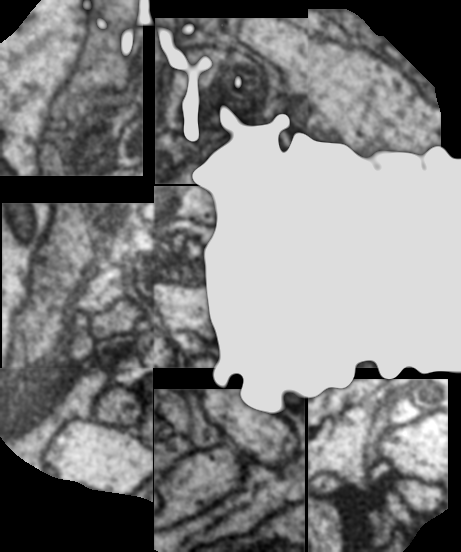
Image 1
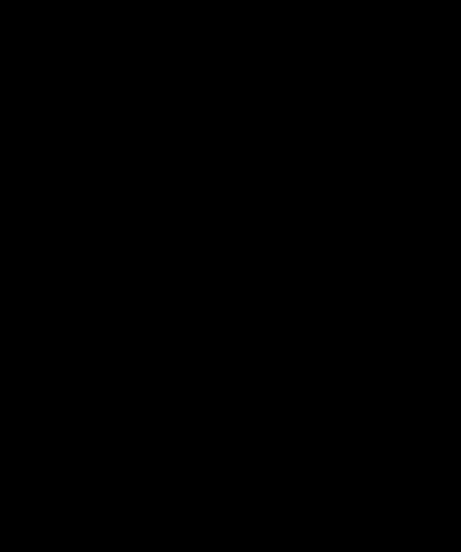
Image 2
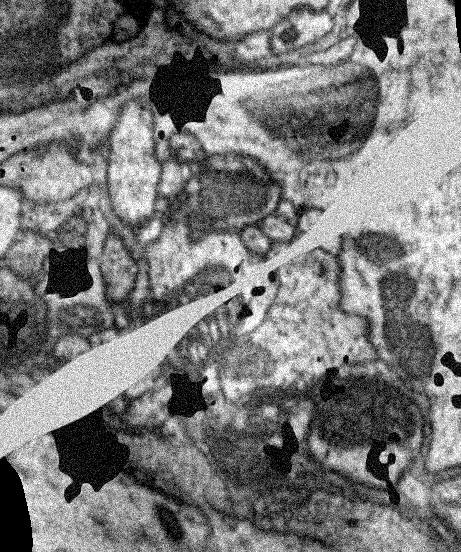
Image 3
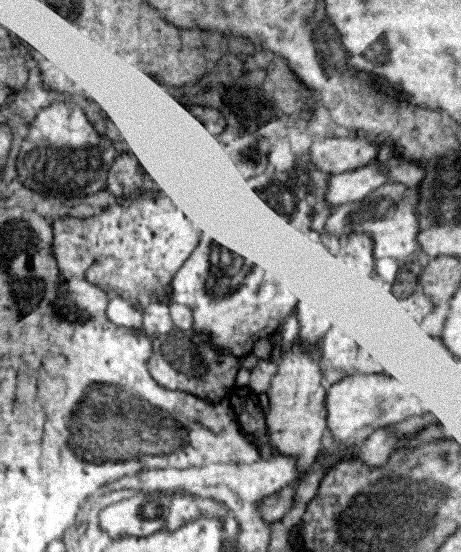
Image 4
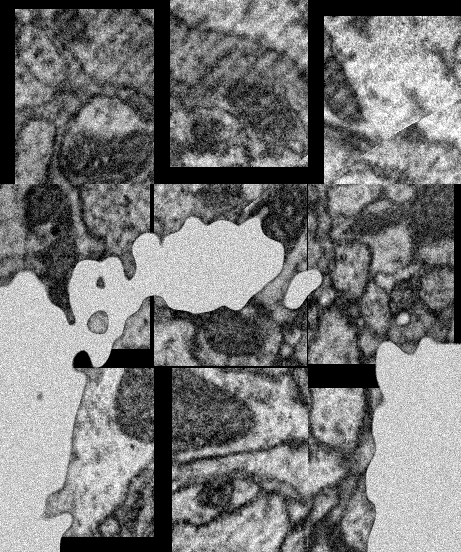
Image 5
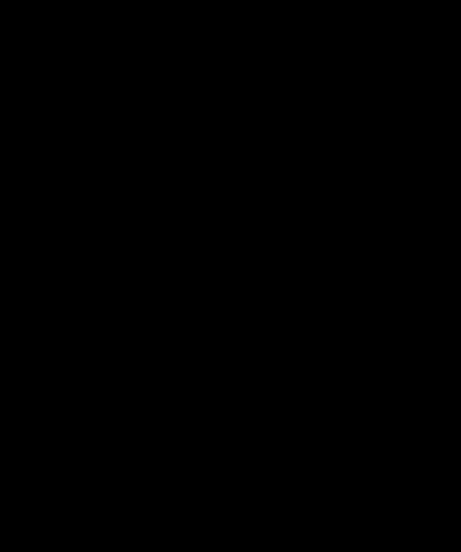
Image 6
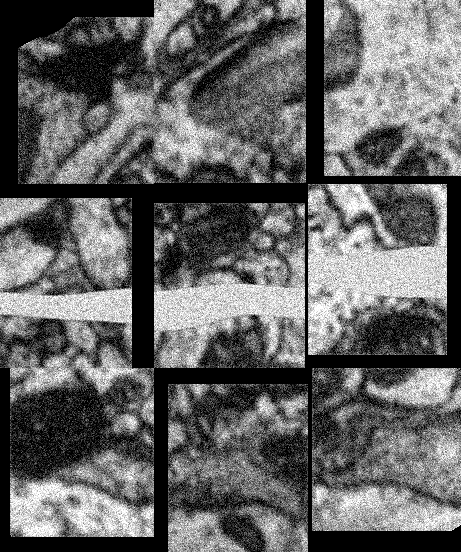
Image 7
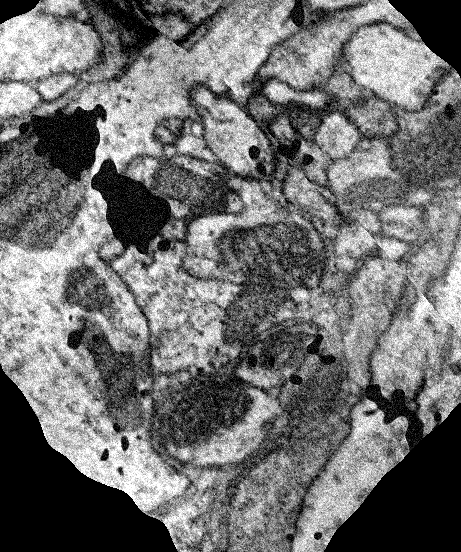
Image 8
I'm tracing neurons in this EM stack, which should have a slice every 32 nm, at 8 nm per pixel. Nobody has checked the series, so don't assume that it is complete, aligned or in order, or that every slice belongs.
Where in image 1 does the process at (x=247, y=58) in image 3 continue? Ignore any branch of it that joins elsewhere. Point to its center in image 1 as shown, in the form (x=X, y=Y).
(x=403, y=411)

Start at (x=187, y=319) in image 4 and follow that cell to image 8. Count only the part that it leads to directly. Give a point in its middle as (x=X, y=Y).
(x=176, y=228)

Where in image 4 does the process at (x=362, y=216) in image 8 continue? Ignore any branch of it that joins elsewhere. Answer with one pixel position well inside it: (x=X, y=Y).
(x=348, y=187)

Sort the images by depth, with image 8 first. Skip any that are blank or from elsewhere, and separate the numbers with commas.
8, 3, 7, 1, 5, 4

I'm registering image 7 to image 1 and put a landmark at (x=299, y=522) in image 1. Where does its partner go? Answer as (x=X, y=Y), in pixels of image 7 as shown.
(x=63, y=140)

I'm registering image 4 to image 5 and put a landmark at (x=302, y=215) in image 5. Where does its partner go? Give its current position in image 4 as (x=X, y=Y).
(x=296, y=202)

